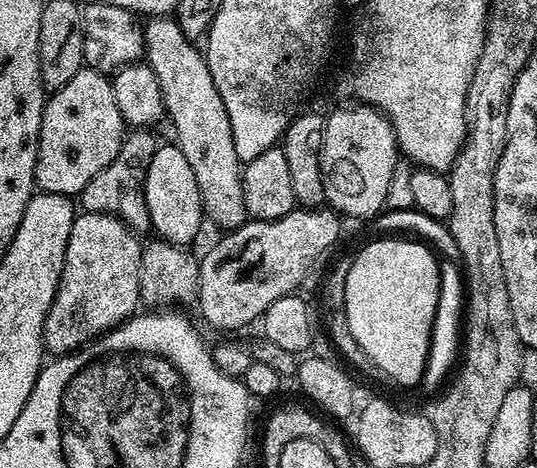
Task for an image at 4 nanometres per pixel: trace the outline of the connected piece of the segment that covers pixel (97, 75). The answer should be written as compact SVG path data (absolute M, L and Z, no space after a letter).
M84 68L69 80L61 89L54 91L46 99L39 133L39 151L35 165L35 184L45 194L82 195L85 184L97 176L121 152L121 144L125 133L125 123L121 116L121 108L117 108L117 99L113 97L111 78L104 71Z

